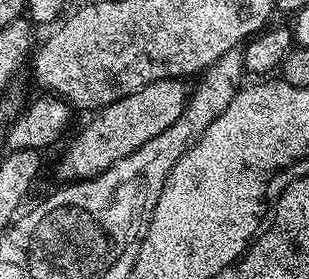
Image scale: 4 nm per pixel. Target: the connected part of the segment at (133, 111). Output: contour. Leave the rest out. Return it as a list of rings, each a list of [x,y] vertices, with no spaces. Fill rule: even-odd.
[[[157,80],[91,115],[94,117],[75,134],[74,141],[58,160],[58,176],[62,179],[59,181],[91,180],[120,162],[120,158],[128,158],[128,154],[140,150],[156,134],[164,134],[186,108],[188,88],[184,85],[182,80]]]

